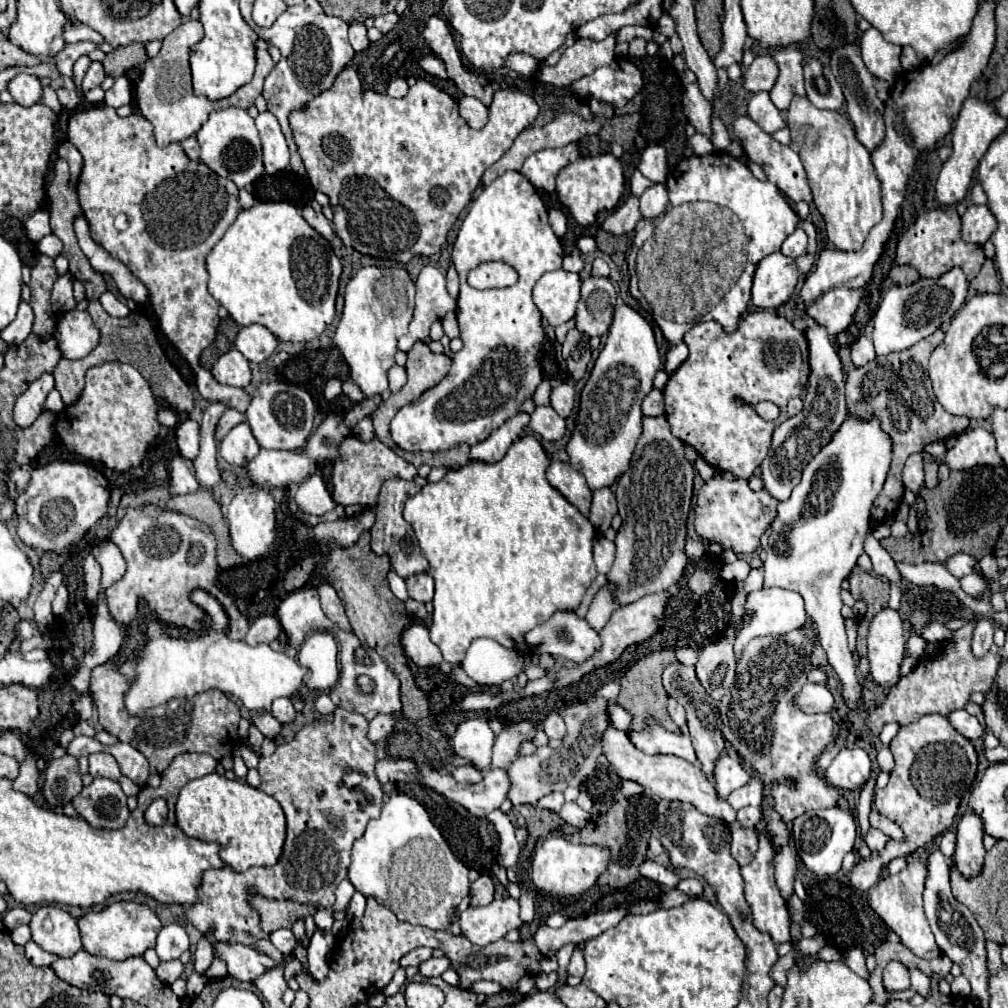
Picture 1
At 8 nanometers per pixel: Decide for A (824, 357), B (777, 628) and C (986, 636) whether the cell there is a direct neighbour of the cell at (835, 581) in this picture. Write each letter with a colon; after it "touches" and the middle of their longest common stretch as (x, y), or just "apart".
A: touches (814, 456)
B: touches (791, 590)
C: apart

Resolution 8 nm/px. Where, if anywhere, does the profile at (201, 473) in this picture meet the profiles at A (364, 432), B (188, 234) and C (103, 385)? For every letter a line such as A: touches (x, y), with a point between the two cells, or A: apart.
A: apart
B: touches (221, 401)
C: apart

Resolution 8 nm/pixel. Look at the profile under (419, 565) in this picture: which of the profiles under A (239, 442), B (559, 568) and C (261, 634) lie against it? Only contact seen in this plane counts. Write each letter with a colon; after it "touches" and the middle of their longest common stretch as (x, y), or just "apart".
A: apart
B: touches (413, 530)
C: apart

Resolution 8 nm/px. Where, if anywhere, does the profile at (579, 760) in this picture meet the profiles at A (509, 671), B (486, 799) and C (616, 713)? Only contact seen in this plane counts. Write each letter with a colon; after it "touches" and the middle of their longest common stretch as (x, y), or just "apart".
A: apart
B: touches (508, 781)
C: touches (607, 714)

